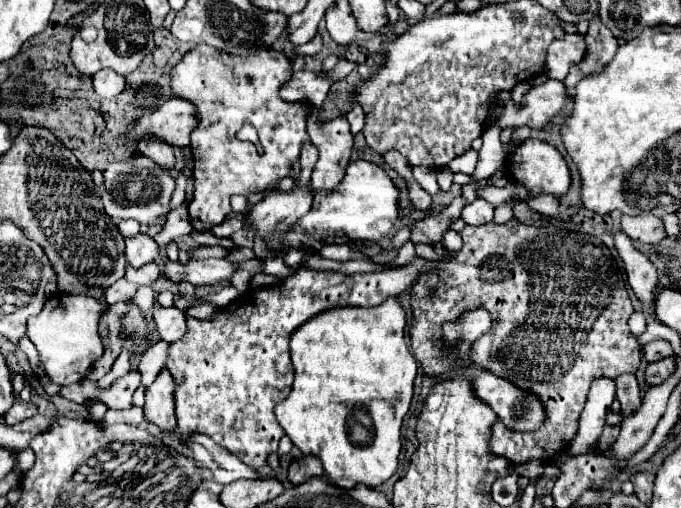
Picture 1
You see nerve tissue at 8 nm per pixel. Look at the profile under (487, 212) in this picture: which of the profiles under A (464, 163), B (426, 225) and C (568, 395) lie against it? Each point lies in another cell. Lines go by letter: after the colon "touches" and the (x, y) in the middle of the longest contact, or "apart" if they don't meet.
A: apart
B: touches (463, 209)
C: touches (478, 224)

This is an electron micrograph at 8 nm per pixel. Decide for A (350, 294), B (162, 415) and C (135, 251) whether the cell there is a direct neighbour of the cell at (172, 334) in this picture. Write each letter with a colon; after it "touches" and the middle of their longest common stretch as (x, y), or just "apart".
A: touches (184, 334)
B: apart
C: apart

